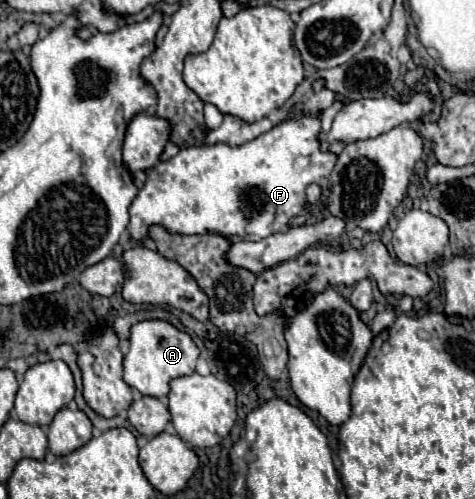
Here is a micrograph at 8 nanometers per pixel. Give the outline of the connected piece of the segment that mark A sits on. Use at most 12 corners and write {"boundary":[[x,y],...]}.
{"boundary":[[166,320],[130,328],[124,382],[164,398],[198,346]]}

